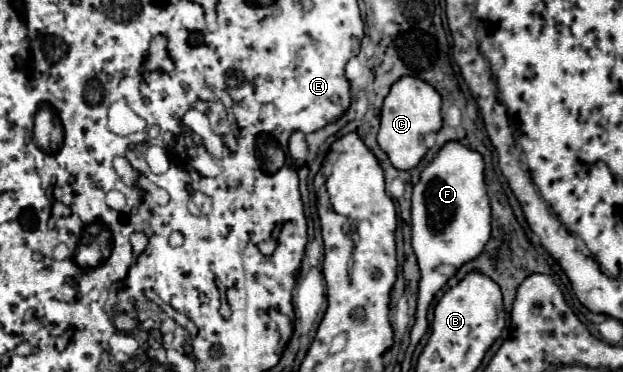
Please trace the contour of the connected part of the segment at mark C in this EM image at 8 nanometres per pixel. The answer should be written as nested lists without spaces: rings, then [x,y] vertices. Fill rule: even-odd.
[[[404,75],[390,87],[390,93],[386,95],[382,113],[380,113],[378,145],[386,151],[390,163],[396,169],[402,169],[402,171],[412,169],[426,155],[424,135],[430,131],[438,131],[442,127],[440,105],[442,105],[440,93],[430,83],[426,83],[418,77]]]

